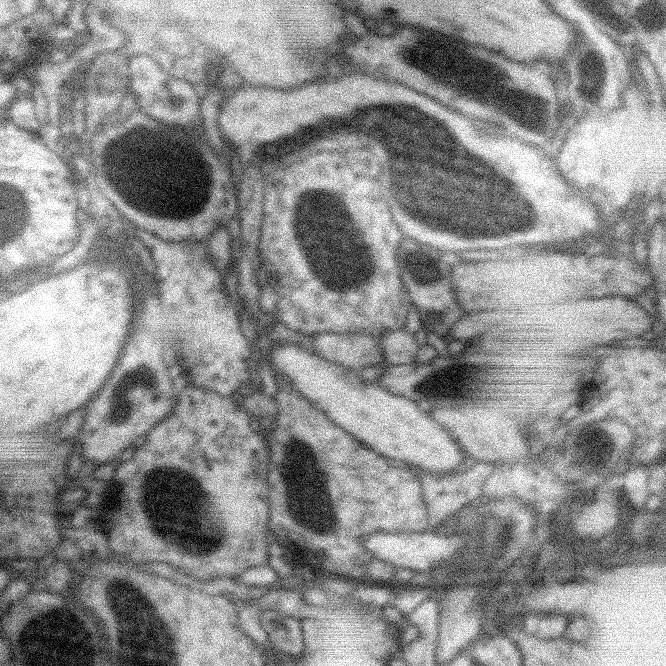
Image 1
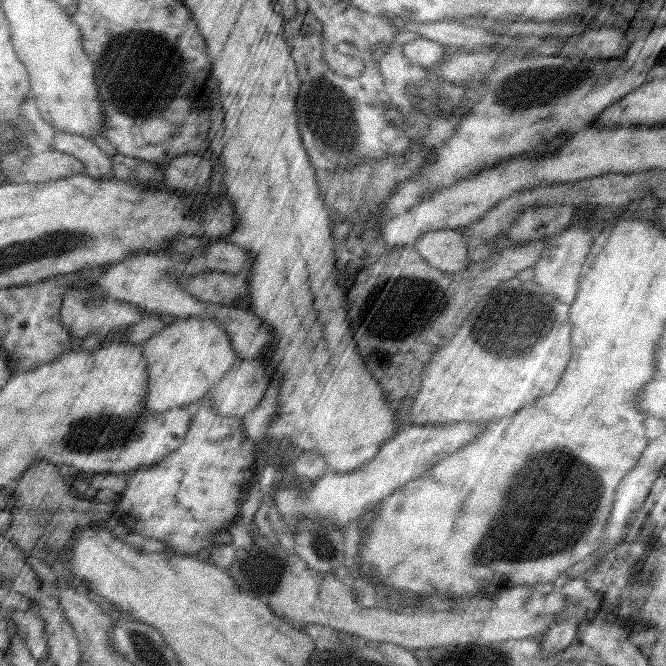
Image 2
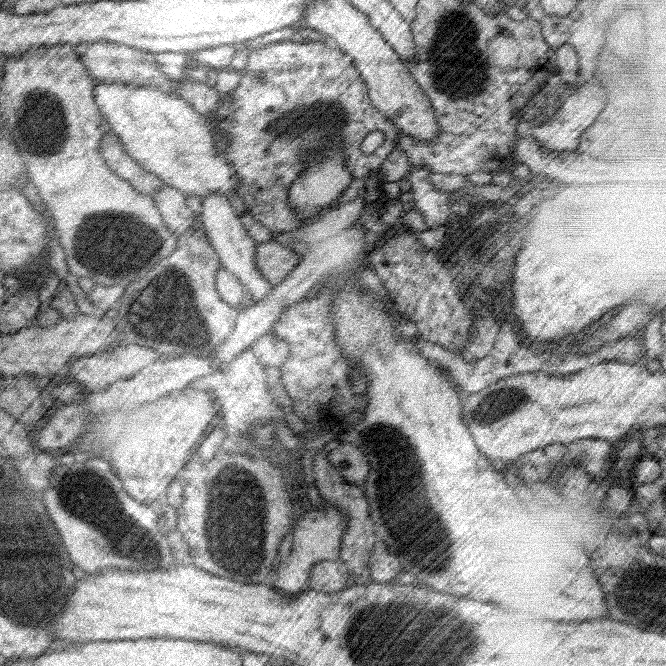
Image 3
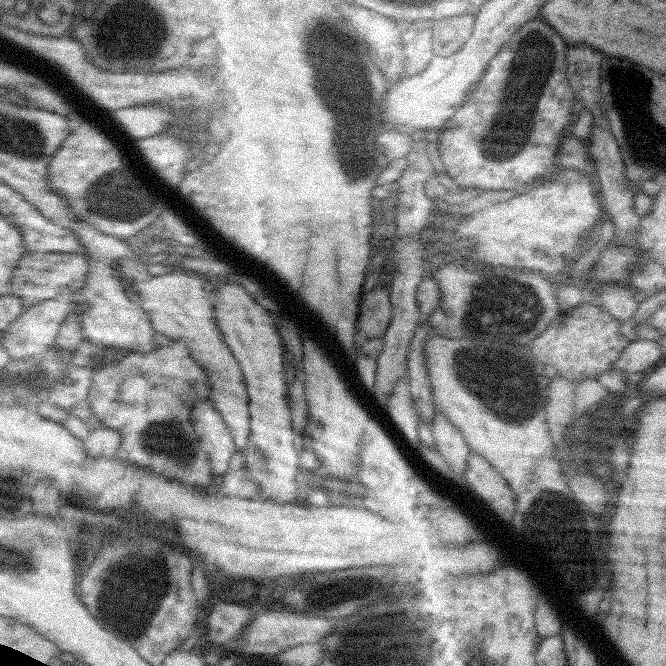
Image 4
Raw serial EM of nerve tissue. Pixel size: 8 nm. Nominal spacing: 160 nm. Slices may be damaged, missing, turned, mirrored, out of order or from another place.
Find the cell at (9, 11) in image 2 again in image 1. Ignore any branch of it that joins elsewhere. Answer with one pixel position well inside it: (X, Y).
(395, 427)

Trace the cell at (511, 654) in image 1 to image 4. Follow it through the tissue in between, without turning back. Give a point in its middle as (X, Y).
(550, 661)

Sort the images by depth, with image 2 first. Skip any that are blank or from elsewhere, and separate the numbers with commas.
2, 4, 3, 1

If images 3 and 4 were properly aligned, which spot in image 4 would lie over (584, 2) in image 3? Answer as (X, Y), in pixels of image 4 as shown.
(27, 420)

